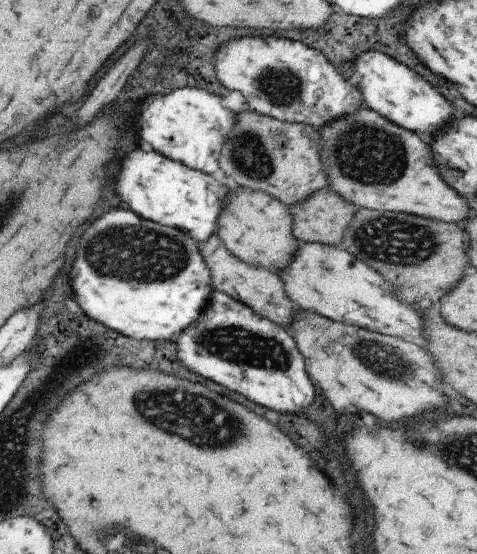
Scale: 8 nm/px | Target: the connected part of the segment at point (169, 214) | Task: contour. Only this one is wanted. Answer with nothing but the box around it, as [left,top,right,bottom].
[116,150,229,244]

